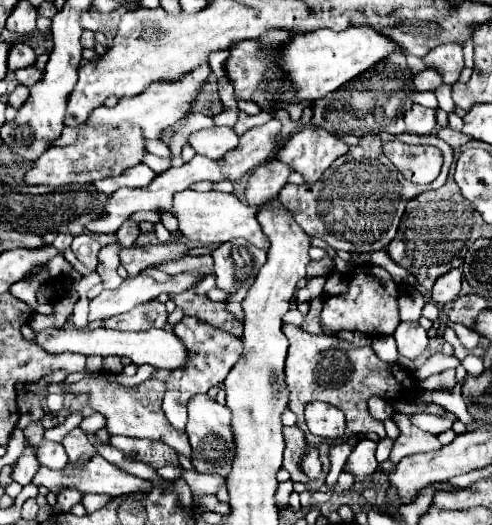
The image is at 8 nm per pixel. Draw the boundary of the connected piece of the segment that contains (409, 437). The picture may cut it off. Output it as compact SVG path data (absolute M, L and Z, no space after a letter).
M394 413L394 421L398 423L398 427L400 427L402 433L394 441L394 447L392 447L392 453L390 453L390 461L392 463L398 463L406 455L436 451L436 449L442 447L436 435L430 435L430 433L418 429L416 425L412 425L410 419L408 419L408 415Z

